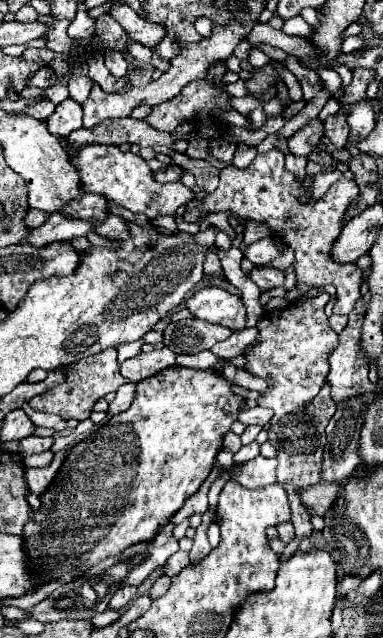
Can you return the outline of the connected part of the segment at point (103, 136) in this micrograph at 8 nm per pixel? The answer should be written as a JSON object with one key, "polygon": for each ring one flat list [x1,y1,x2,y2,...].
{"polygon":[[134,118,106,120,96,128,80,128,66,138,70,150,80,150,88,144,138,144,138,146,154,146,154,144,172,144,172,136,166,132,154,130,146,120,136,122]]}

